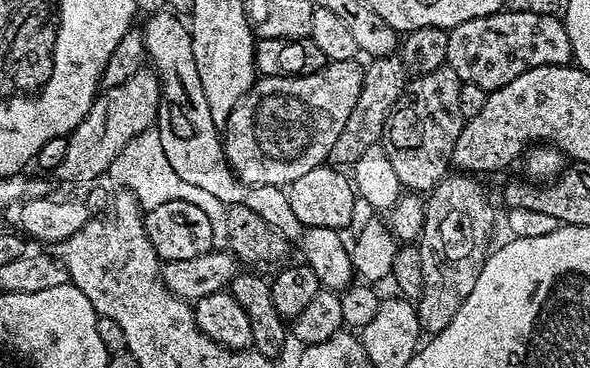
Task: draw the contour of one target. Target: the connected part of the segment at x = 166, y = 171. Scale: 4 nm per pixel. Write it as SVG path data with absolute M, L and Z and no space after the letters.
M156 129L145 130L129 142L111 161L108 177L113 178L118 187L131 193L144 211L152 210L160 204L167 204L170 200L184 200L193 203L205 216L209 217L213 225L213 246L223 248L228 240L228 218L226 205L214 195L200 189L175 174L163 153L163 147Z

